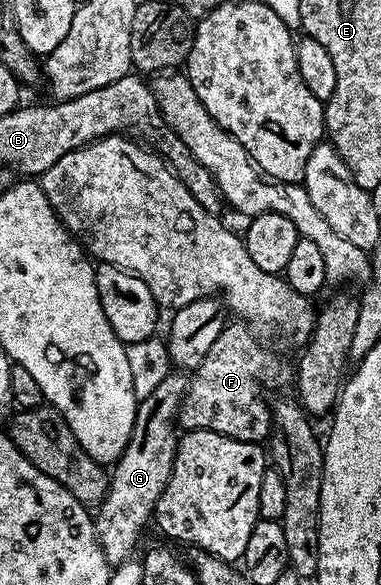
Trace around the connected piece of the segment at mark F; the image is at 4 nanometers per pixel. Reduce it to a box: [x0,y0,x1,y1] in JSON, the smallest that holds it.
[176,320,282,444]

